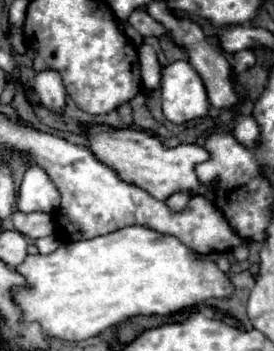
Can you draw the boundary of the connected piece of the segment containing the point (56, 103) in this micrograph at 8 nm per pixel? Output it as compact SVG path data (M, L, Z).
M50 67L38 71L36 77L34 77L32 87L34 87L42 107L46 107L48 111L62 113L66 91L64 91L64 85L62 85L62 79L60 79L58 71L54 71Z

